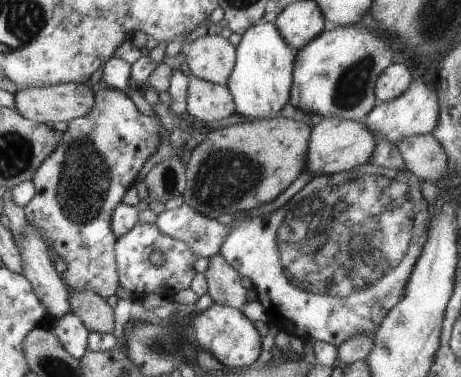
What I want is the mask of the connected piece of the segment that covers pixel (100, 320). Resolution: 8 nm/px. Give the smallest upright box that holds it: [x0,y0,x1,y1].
[69,289,114,334]

